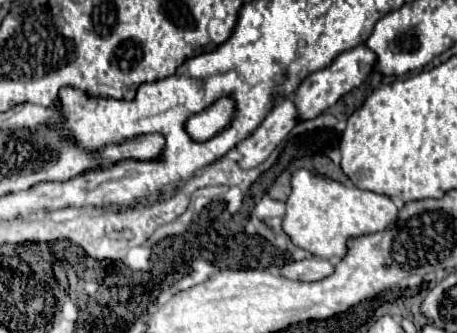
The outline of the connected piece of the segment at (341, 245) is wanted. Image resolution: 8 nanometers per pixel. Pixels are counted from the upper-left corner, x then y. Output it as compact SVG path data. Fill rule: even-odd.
M292 178L292 194L286 200L282 228L298 248L312 252L318 258L342 260L348 254L350 240L382 232L390 228L396 218L398 208L388 196L366 192L356 186L348 188L330 178Z

